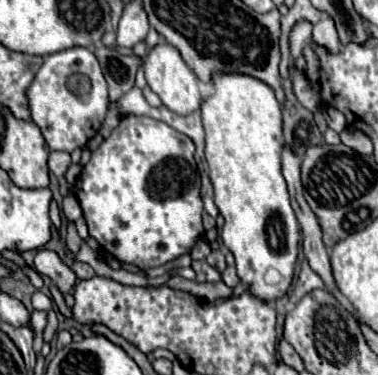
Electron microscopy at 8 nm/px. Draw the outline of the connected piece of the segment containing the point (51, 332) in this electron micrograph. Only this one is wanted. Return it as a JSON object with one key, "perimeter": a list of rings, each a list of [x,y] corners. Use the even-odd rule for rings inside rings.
{"perimeter":[[[50,310],[47,316],[46,327],[43,332],[45,343],[52,343],[58,331],[58,318],[55,311]]]}

